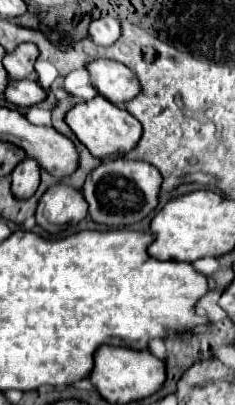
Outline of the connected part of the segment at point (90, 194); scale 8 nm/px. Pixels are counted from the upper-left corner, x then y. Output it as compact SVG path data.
M104 159L86 179L82 187L82 195L88 201L88 213L96 223L124 227L138 223L152 209L158 205L158 191L160 191L162 177L154 165L146 161L132 161L132 159Z

